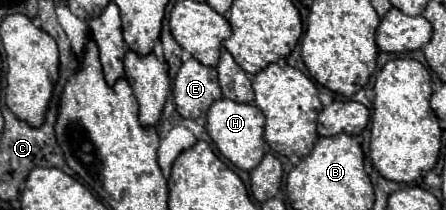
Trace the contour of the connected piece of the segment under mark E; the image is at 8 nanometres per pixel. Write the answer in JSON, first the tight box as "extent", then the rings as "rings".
{"extent":[174,59,222,119],"rings":[[[196,59],[182,63],[174,79],[174,101],[184,119],[204,117],[208,107],[220,97],[222,91],[214,67],[206,67]]]}

